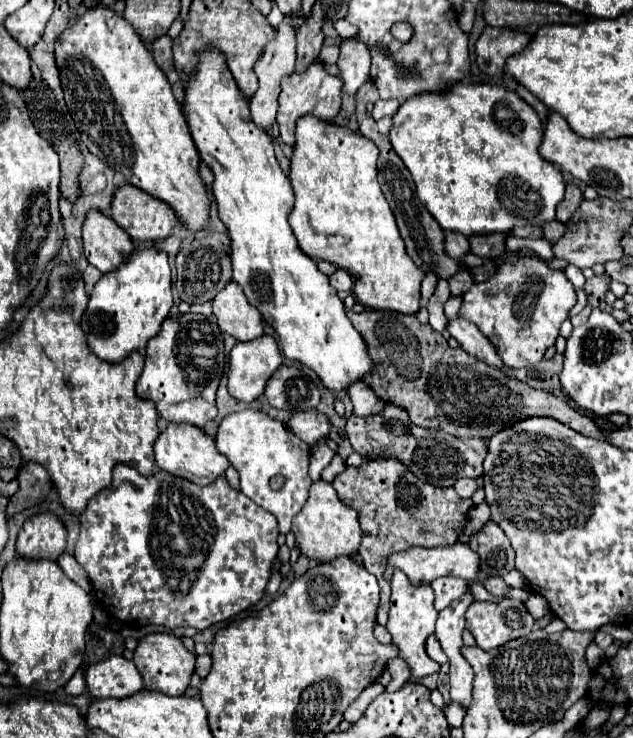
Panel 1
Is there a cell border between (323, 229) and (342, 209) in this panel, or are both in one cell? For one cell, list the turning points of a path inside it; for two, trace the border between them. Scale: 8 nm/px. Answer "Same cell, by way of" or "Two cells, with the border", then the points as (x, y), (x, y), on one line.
Same cell, by way of (330, 219)

